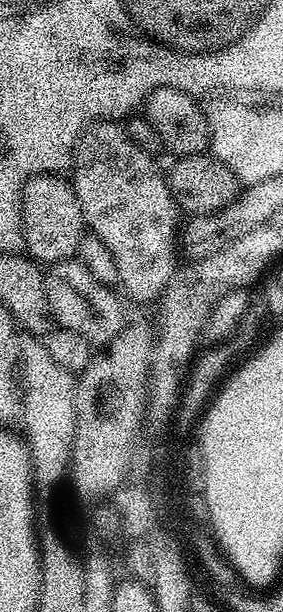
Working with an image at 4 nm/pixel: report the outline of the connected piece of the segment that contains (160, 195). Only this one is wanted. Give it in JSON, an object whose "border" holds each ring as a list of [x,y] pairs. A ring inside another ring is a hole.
{"border":[[[103,119],[93,122],[78,138],[78,144],[74,146],[72,166],[74,194],[80,203],[85,228],[97,237],[99,245],[112,251],[116,259],[121,292],[134,301],[151,301],[151,303],[161,298],[166,284],[174,277],[180,265],[179,254],[176,252],[176,238],[180,233],[180,220],[178,221],[180,210],[170,193],[167,174],[163,170],[161,173],[154,161],[157,160],[151,154],[136,147],[136,143],[132,143],[132,139],[121,124]]]}

